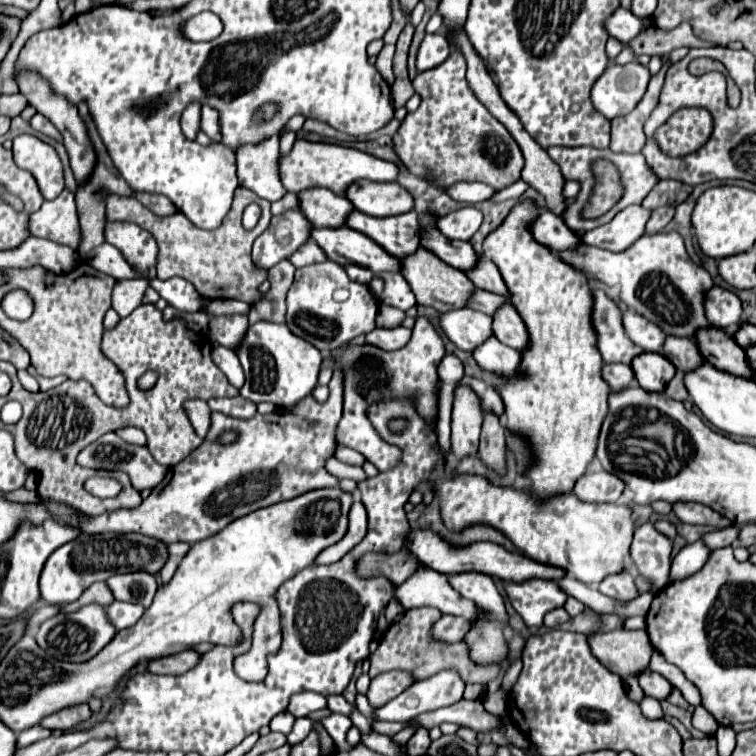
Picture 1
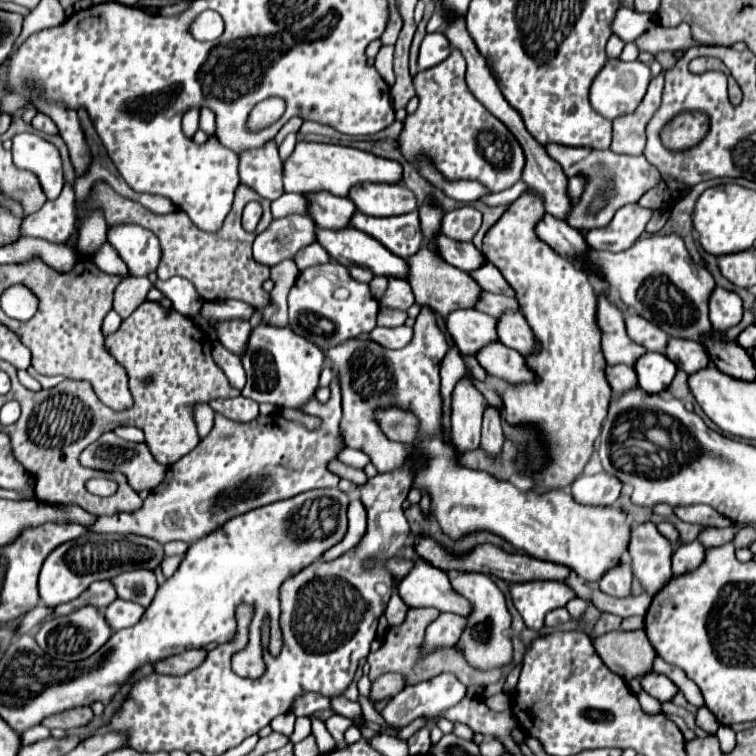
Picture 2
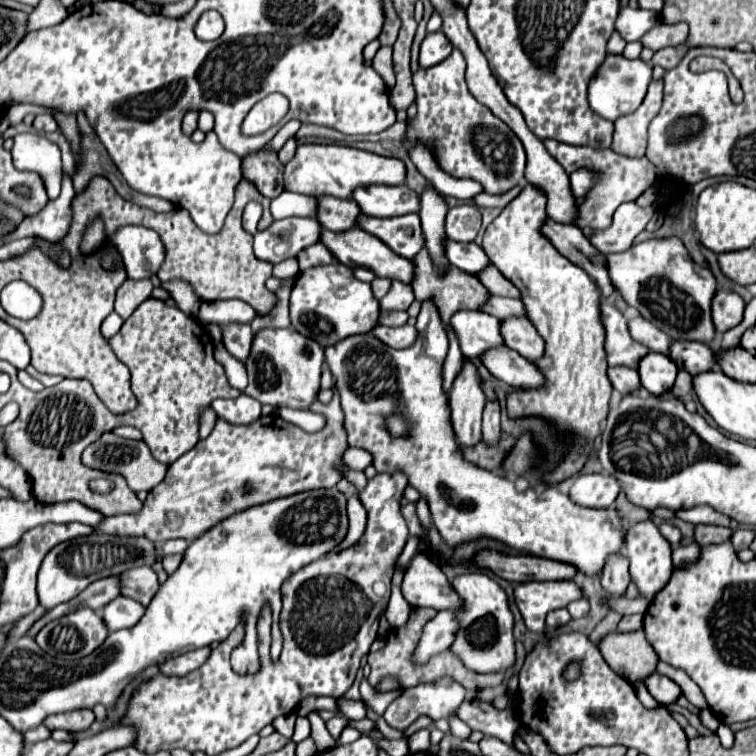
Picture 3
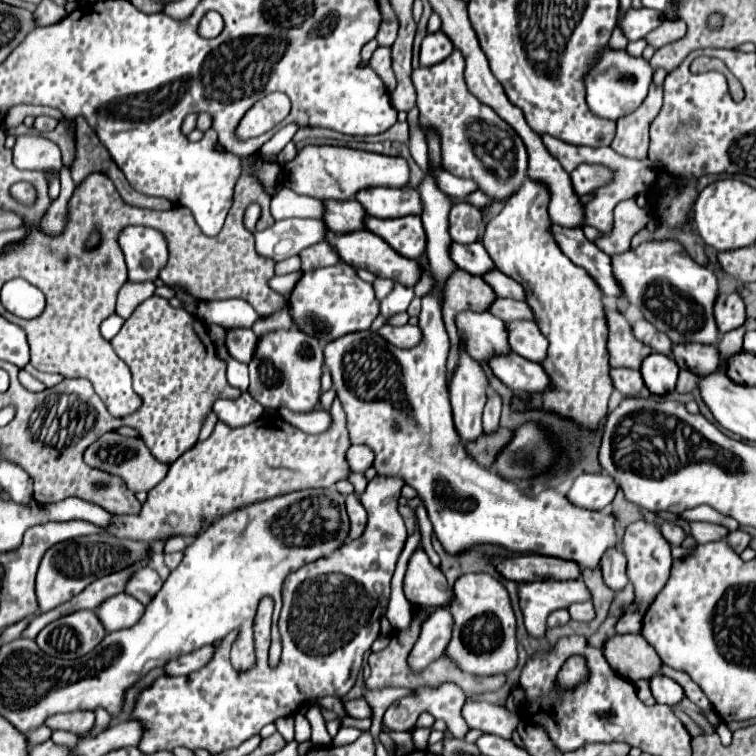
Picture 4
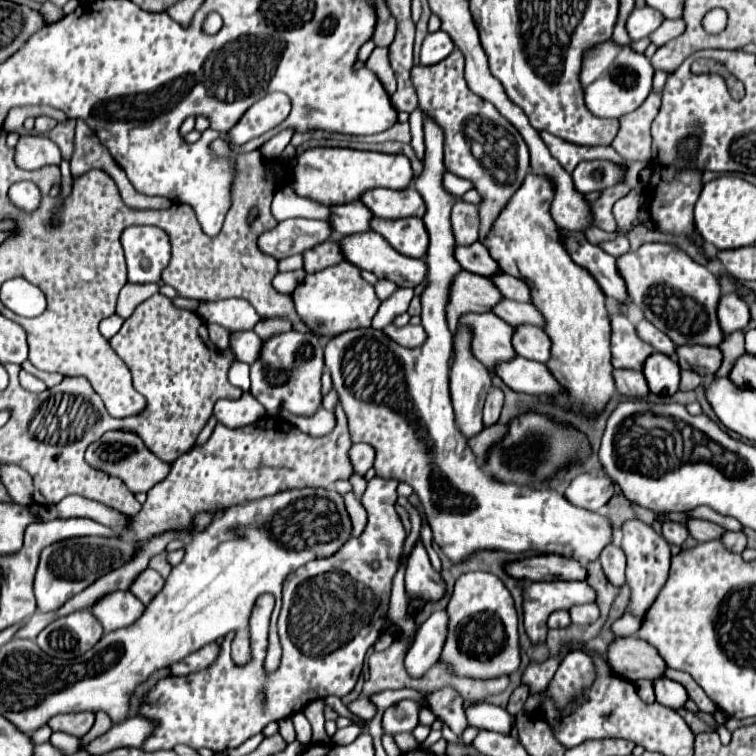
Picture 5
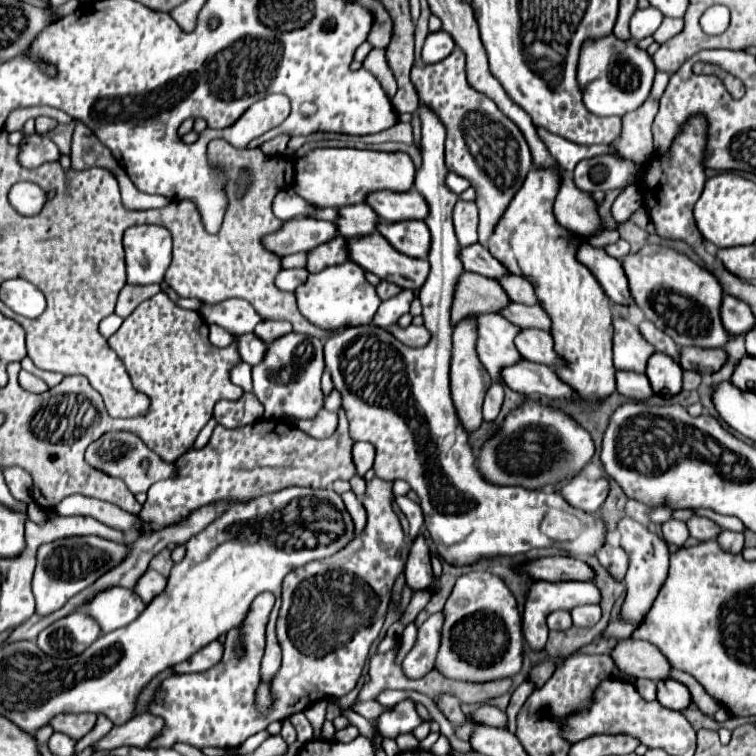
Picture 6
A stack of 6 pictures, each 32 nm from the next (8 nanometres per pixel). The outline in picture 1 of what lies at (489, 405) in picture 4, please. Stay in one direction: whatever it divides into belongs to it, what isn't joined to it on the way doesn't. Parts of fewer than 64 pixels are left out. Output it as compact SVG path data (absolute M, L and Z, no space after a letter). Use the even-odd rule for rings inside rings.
M494 412L484 414L482 436L480 436L480 456L484 464L488 464L496 472L504 472L504 454L506 454L506 438L500 418Z

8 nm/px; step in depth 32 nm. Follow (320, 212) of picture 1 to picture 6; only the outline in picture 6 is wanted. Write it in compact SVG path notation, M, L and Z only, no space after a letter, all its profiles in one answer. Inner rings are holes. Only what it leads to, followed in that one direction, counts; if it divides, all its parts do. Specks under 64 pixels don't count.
M356 204L356 206L344 206L338 210L340 218L338 234L344 234L346 238L358 238L366 234L374 234L378 230L378 222L382 222L374 210L370 210L368 204Z

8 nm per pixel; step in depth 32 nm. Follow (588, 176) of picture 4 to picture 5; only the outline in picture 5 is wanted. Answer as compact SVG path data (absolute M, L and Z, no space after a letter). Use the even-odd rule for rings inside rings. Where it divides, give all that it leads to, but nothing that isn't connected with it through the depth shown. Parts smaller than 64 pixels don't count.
M602 160L580 162L572 172L572 178L578 192L582 194L600 192L622 182L622 166L614 166L614 162L602 162Z

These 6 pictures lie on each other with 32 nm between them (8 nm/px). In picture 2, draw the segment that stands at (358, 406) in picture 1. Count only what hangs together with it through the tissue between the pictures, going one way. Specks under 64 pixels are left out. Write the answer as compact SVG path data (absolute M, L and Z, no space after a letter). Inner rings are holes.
M422 306L414 324L414 340L402 350L386 350L378 346L378 342L370 342L370 338L350 338L350 342L342 342L342 346L334 346L328 350L328 360L332 372L338 376L340 390L342 390L342 434L348 448L362 450L370 456L372 464L378 472L390 472L402 466L408 466L414 472L414 486L420 488L432 500L432 514L442 528L442 532L450 540L460 540L474 532L490 532L500 536L502 540L510 542L516 550L540 558L564 564L574 570L574 574L582 576L584 580L598 582L602 574L612 568L618 560L622 560L624 550L630 540L630 524L626 522L626 514L618 506L582 506L572 500L568 492L562 490L548 490L548 492L520 492L512 482L498 480L496 476L472 468L462 468L460 460L454 456L452 440L444 440L444 408L442 408L442 394L440 394L440 364L448 352L446 333L438 326L434 311L430 306ZM386 408L402 408L412 412L418 418L418 444L404 444L404 442L390 442L386 434L382 434L376 414Z

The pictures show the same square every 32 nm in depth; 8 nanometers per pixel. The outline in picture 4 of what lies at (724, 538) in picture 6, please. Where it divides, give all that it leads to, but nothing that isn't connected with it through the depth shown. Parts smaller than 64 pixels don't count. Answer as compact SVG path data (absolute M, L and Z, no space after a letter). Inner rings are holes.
M744 530L730 532L728 538L726 538L726 544L728 544L732 550L736 550L736 554L740 554L740 552L748 546L748 542L750 542L750 536L748 536Z

